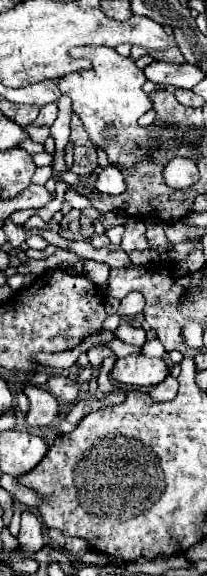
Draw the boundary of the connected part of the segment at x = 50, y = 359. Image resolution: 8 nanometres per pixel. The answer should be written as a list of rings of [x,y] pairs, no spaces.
[[[113,333],[91,335],[91,337],[85,337],[85,339],[72,350],[66,350],[56,354],[39,353],[35,356],[35,359],[44,367],[57,369],[69,368],[76,363],[81,353],[85,353],[91,349],[93,345],[97,345],[97,343],[107,343],[107,341],[111,341],[111,339],[113,339]]]

